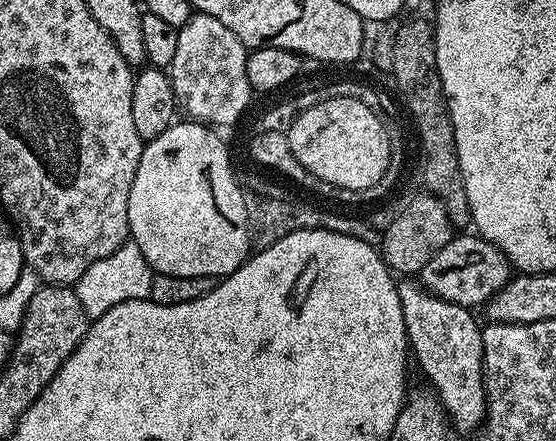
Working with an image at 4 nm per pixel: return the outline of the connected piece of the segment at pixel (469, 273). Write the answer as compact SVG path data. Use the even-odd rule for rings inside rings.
M479 234L460 235L453 247L442 248L418 273L419 282L431 294L469 309L483 308L513 278L514 267L507 255Z

